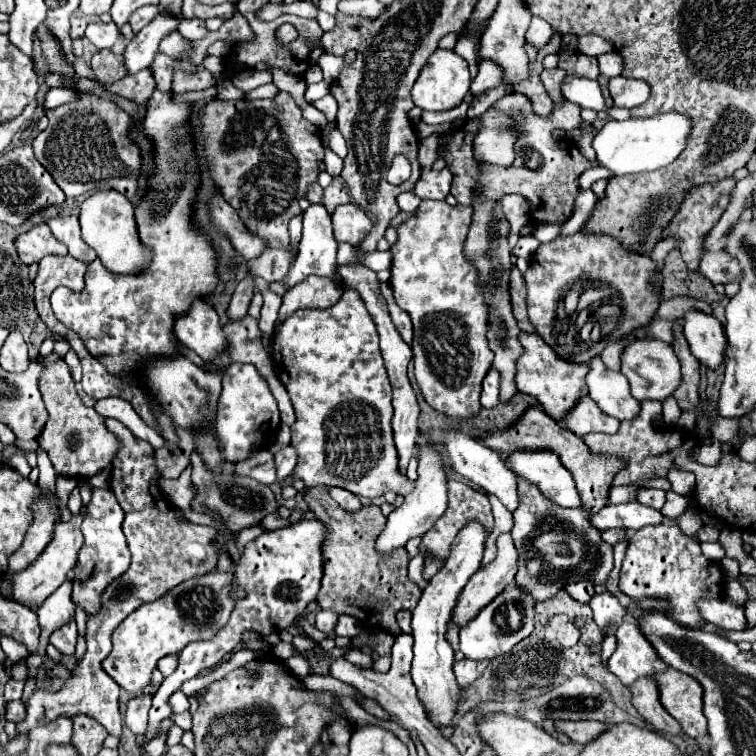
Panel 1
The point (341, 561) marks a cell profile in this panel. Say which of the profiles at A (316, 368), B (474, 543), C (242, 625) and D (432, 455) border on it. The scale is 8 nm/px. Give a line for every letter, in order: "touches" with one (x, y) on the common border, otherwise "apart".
A: touches (318, 485)
B: touches (418, 601)
C: touches (322, 554)
D: touches (378, 536)

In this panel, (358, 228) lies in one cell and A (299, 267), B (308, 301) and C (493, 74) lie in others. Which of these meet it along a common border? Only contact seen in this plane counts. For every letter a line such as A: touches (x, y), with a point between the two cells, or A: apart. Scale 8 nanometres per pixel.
A: touches (333, 230)
B: apart
C: apart

